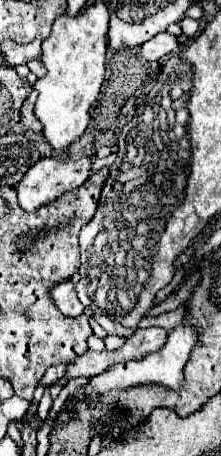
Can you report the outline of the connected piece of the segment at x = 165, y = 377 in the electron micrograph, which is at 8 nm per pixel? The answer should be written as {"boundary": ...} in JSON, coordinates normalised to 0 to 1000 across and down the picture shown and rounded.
{"boundary":[[[796,717],[787,726],[769,726],[760,743],[751,743],[751,757],[706,770],[706,774],[679,774],[661,779],[652,787],[633,792],[579,792],[579,796],[543,796],[543,800],[516,800],[498,805],[489,814],[434,822],[407,831],[407,840],[344,862],[344,871],[362,875],[371,866],[389,871],[434,871],[452,862],[480,862],[480,857],[507,857],[507,853],[570,853],[570,849],[606,849],[606,844],[679,844],[679,840],[733,840],[751,849],[778,849],[778,853],[814,853],[824,840],[833,840],[833,800],[851,792],[851,779],[869,770],[869,761],[896,752],[896,721],[878,717]]]}

